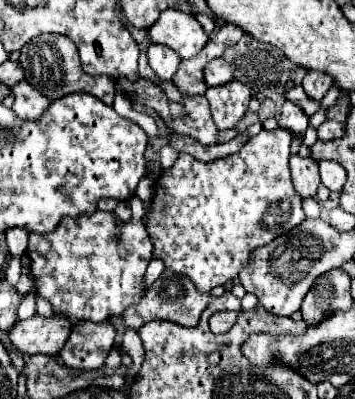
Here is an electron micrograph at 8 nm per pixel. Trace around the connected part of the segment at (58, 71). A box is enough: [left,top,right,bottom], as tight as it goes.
[18,34,116,106]

